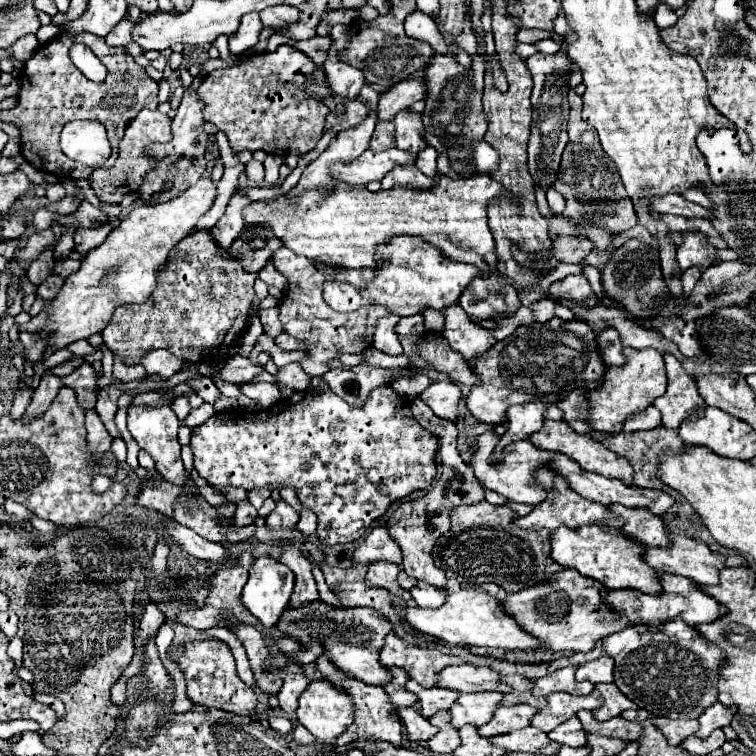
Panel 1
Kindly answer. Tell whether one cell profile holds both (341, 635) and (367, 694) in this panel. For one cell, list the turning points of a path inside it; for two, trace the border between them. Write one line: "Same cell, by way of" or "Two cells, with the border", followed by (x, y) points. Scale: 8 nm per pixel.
Two cells, with the border (321, 655), (327, 657), (333, 665), (339, 667), (346, 676), (353, 677), (353, 679), (362, 681), (367, 685), (382, 686)

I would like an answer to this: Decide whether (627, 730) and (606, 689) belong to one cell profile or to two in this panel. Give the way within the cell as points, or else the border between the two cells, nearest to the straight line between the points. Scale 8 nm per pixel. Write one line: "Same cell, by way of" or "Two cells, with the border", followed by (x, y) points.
Two cells, with the border (591, 711), (591, 713), (595, 716), (595, 719), (598, 720), (607, 721), (607, 719), (616, 716), (621, 716)

